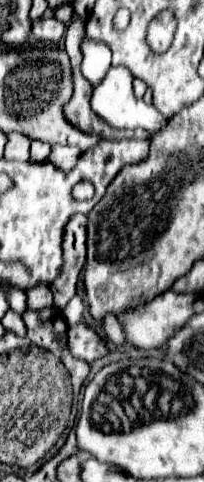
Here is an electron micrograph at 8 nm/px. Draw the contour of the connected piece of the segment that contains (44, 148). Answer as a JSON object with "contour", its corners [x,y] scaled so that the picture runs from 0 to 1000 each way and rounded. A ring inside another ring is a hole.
{"contour":[[[157,293],[147,305],[147,332],[172,336],[225,334],[245,317],[245,299],[206,293]]]}

